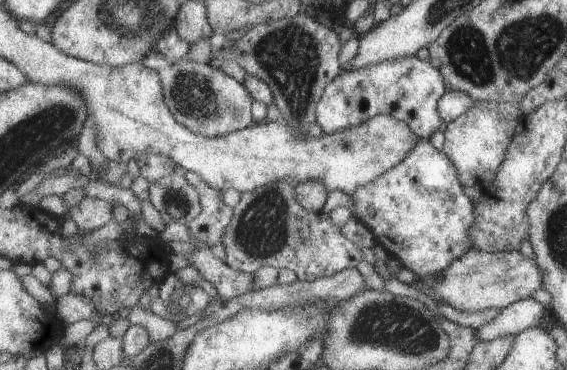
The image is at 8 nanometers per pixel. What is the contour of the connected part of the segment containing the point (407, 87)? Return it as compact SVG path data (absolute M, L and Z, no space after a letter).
M416 56L400 61L384 61L367 68L342 71L323 93L317 107L317 122L327 134L350 126L363 124L378 114L386 114L408 122L416 135L428 138L442 127L439 101L447 92L447 81L443 73Z

